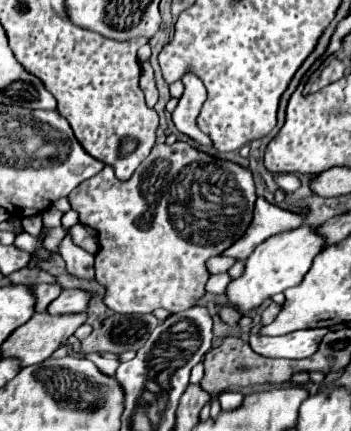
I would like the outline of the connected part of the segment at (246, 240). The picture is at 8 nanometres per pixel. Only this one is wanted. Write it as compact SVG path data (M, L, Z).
M258 197L256 201L256 209L254 209L254 219L250 223L250 227L246 229L246 233L234 241L222 255L224 257L234 257L234 259L248 259L252 255L252 251L266 241L268 237L282 233L282 231L290 231L296 229L304 223L304 215L296 215L290 213L286 209L280 209L268 201L264 201L262 197Z

